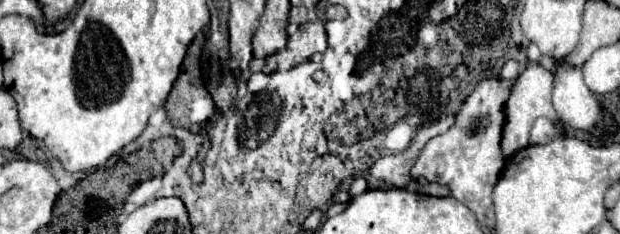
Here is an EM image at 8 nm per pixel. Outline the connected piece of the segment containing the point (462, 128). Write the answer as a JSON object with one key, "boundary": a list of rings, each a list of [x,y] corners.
{"boundary":[[[485,79],[473,93],[465,99],[457,113],[455,125],[439,137],[433,137],[421,149],[415,165],[411,167],[411,177],[423,175],[427,181],[445,185],[451,197],[465,203],[475,215],[493,215],[491,193],[505,165],[501,153],[501,127],[503,127],[503,105],[509,97],[509,87],[513,81]]]}

